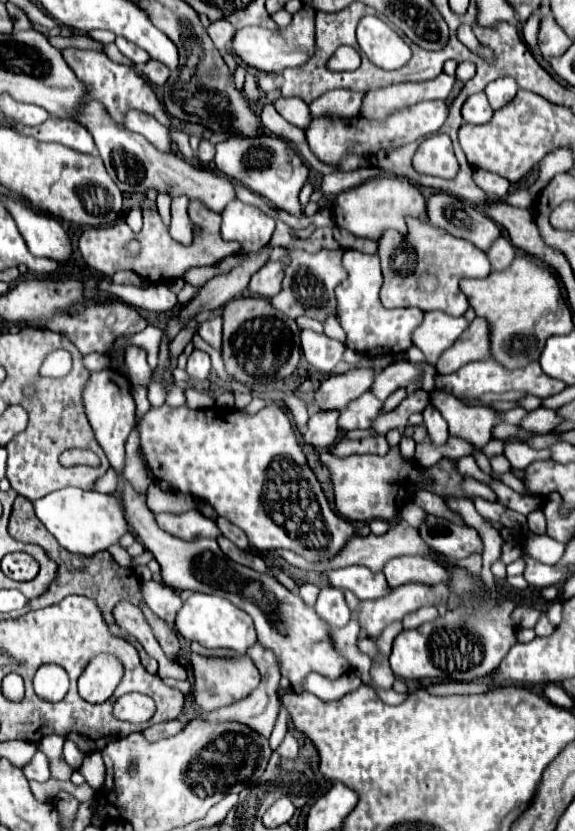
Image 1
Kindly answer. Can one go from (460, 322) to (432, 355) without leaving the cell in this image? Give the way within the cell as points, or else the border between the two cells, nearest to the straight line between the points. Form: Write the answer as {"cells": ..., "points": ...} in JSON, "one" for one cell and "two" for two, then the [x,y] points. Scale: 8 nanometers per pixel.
{"cells":"one","points":[[434,329]]}

